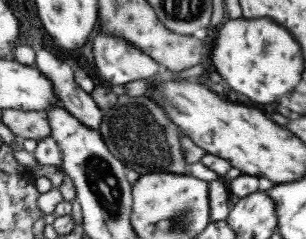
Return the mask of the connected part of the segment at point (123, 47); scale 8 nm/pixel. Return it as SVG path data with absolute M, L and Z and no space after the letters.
M99 30L94 32L92 54L99 75L113 86L150 78L162 70L160 65L143 51L136 50L124 40L104 36Z

